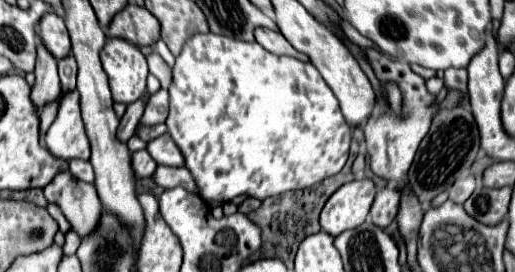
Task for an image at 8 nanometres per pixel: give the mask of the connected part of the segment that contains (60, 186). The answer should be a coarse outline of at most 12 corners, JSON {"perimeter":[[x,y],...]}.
{"perimeter":[[61,172],[45,198],[79,236],[99,228],[103,206],[93,184]]}

